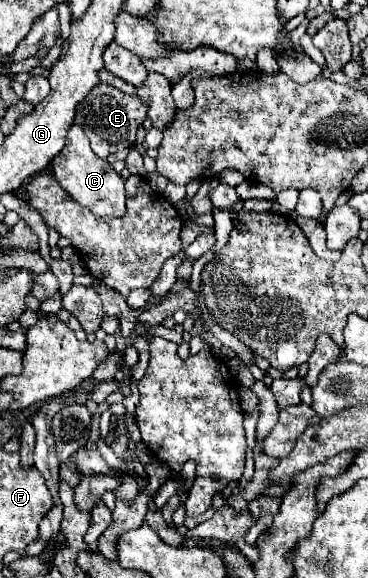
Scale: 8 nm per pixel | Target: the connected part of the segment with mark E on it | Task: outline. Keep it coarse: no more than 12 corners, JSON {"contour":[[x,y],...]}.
{"contour":[[96,85],[76,107],[106,159],[136,141],[148,105]]}

